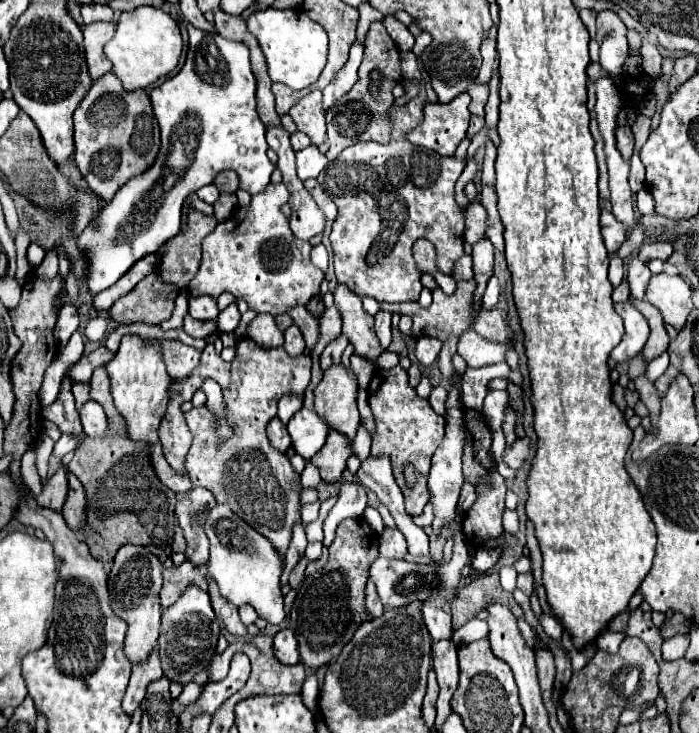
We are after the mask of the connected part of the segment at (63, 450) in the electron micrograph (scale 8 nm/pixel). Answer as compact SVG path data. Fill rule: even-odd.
M63 433L61 439L55 443L53 455L55 455L55 457L63 457L63 455L67 455L67 451L75 451L75 449L77 449L77 443L79 443L79 437L77 437L77 435Z

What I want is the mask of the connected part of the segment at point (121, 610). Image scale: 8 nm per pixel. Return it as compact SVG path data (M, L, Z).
M123 545L117 555L113 569L109 573L109 595L111 595L111 609L113 613L129 625L125 637L125 653L131 663L143 663L151 655L157 645L159 627L161 627L161 573L163 563L147 549L135 545Z

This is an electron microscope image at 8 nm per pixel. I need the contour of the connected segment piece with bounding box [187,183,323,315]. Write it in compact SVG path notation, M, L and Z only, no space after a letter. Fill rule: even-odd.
M271 183L263 193L253 195L249 209L239 209L231 219L217 225L213 233L203 239L203 259L197 275L189 283L189 293L193 297L209 295L219 297L221 293L231 293L237 299L245 299L251 309L257 313L271 313L279 315L285 313L289 307L307 305L311 297L319 293L319 285L323 281L323 271L317 269L311 259L309 251L311 245L307 241L299 241L291 229L287 217L281 213L281 205L289 201L289 191L283 183Z

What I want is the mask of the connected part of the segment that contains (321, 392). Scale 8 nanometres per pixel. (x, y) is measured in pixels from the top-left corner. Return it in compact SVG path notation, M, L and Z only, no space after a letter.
M341 363L327 369L315 387L315 411L327 421L329 429L343 433L351 443L359 425L357 411L357 377Z

